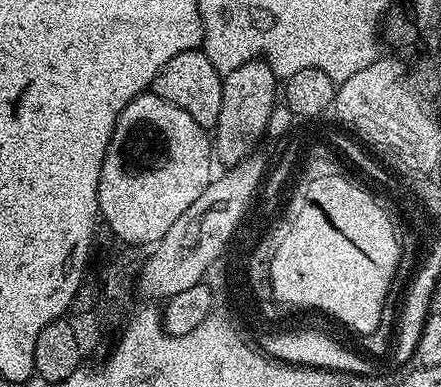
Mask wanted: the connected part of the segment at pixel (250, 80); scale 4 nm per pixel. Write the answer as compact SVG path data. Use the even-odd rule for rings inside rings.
M264 60L240 64L240 68L224 75L220 92L220 114L212 131L212 154L217 161L219 158L223 162L223 167L231 168L255 153L257 146L254 145L262 137L267 137L268 120L279 98L280 79Z

